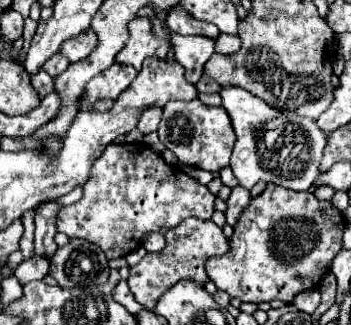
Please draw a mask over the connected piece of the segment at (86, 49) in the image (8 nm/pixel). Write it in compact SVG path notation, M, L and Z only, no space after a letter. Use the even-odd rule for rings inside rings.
M91 29L79 33L77 37L73 39L67 39L67 43L63 43L61 47L61 53L71 61L71 63L77 63L81 59L85 59L93 49L95 49L95 33Z

